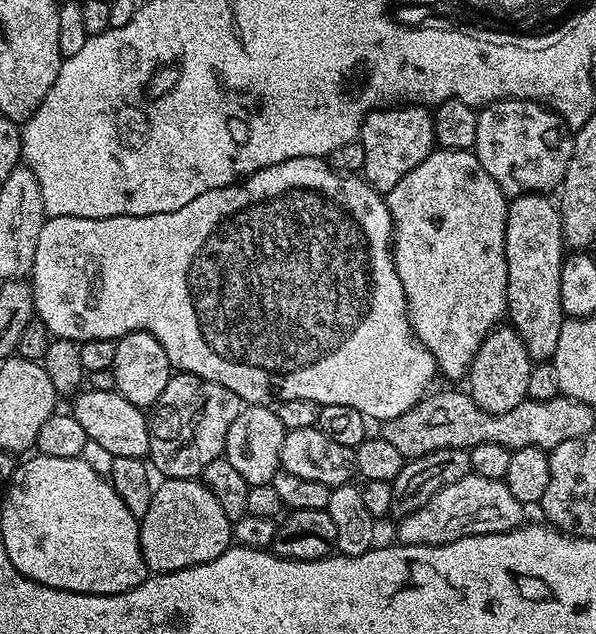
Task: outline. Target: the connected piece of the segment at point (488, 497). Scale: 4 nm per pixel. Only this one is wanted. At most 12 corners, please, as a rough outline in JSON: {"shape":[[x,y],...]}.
{"shape":[[470,473],[396,520],[396,542],[438,547],[513,531],[505,482]]}

